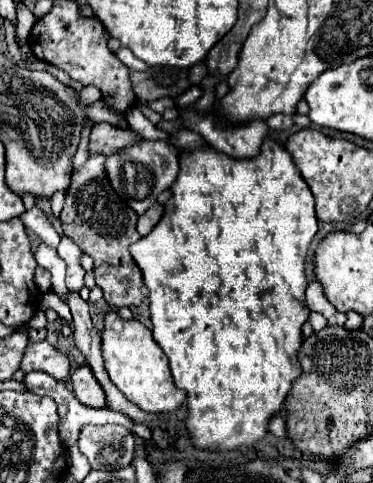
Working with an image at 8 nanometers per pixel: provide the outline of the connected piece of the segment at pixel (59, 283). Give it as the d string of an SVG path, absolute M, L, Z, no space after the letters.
M40 243L40 247L36 249L36 261L38 261L40 267L44 267L52 273L52 289L62 301L66 301L68 289L66 289L66 283L64 283L64 273L66 273L64 259L60 259L60 255L56 253L54 247Z

